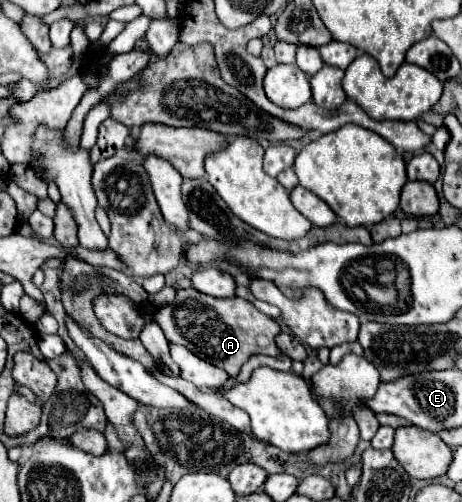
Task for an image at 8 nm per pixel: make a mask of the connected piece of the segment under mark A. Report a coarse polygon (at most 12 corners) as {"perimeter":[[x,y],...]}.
{"perimeter":[[193,287],[155,309],[169,343],[237,377],[277,321]]}

